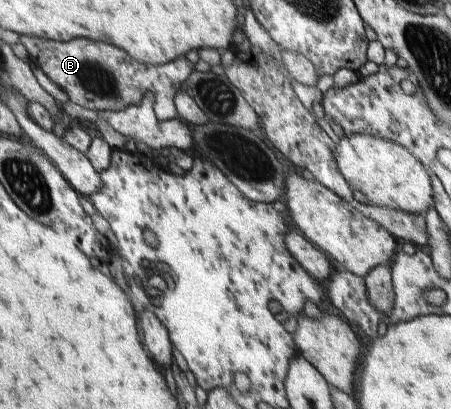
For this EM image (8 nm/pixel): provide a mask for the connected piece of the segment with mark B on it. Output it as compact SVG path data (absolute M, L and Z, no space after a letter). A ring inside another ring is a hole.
M20 36L19 42L28 50L31 63L40 66L51 81L67 93L70 101L96 112L115 112L140 105L148 94L152 94L155 113L160 119L178 118L176 97L194 71L194 65L186 57L153 66L136 61L127 50L86 38L61 42Z

